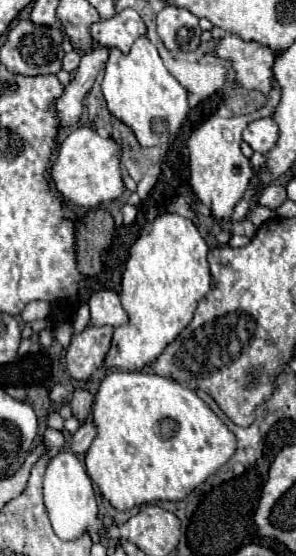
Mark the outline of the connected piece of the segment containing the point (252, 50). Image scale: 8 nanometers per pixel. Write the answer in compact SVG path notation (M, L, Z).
M225 36L217 42L213 54L217 58L229 60L235 72L235 84L245 90L259 90L263 96L271 92L273 74L271 66L275 54L269 48L263 48L255 42L243 42L237 36Z

